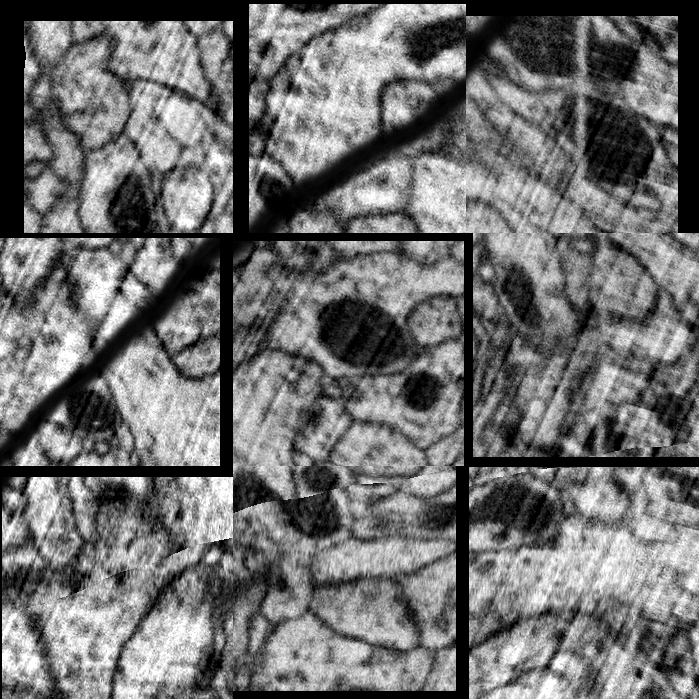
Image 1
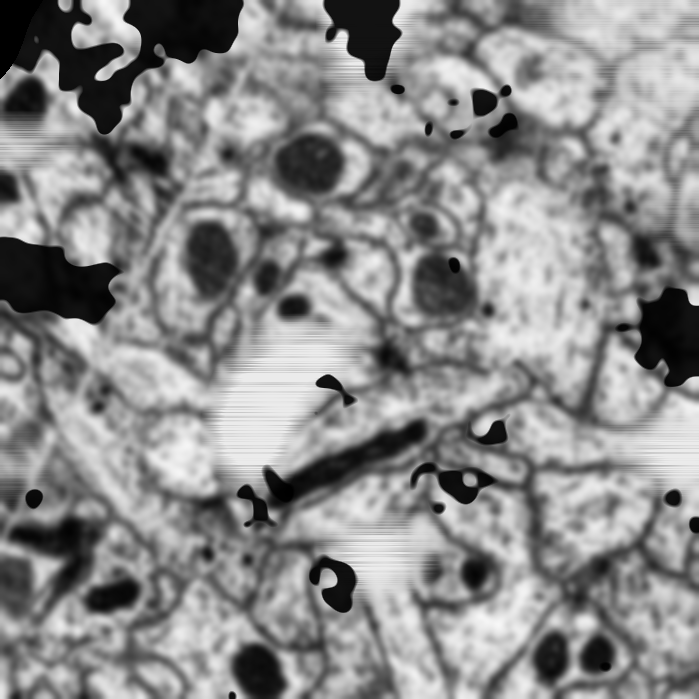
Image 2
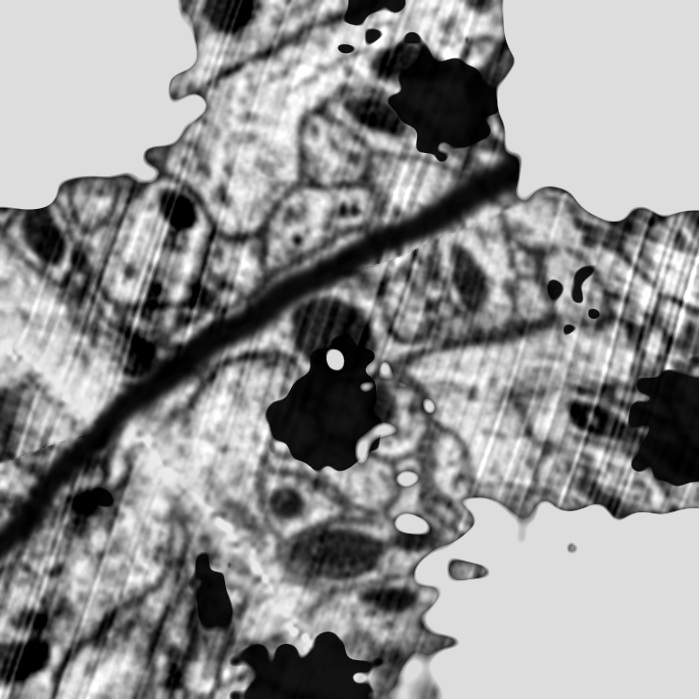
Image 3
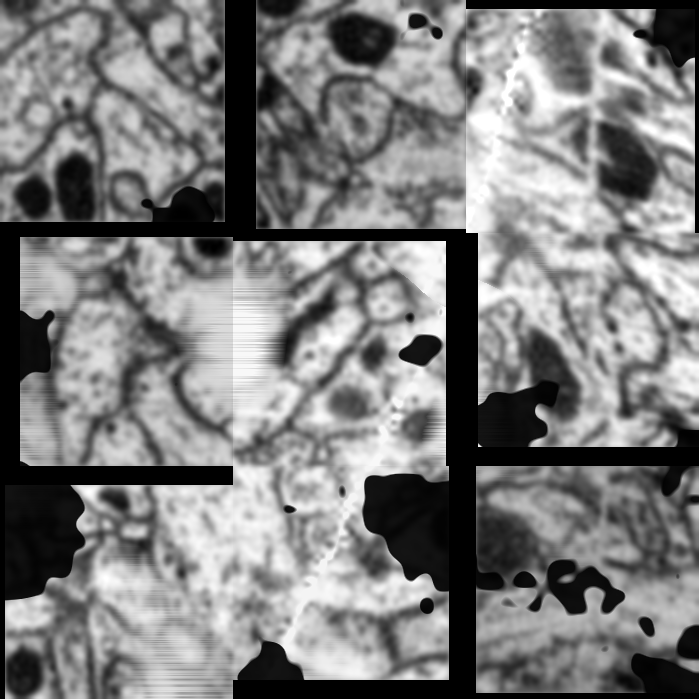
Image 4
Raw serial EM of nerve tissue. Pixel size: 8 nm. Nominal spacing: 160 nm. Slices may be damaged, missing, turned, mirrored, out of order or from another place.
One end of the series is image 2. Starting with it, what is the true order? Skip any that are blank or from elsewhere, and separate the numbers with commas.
2, 4, 1, 3

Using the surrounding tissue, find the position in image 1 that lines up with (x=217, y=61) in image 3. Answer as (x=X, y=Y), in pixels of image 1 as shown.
(x=301, y=36)

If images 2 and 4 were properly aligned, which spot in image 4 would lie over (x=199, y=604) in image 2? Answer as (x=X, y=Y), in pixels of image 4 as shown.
(x=426, y=72)

